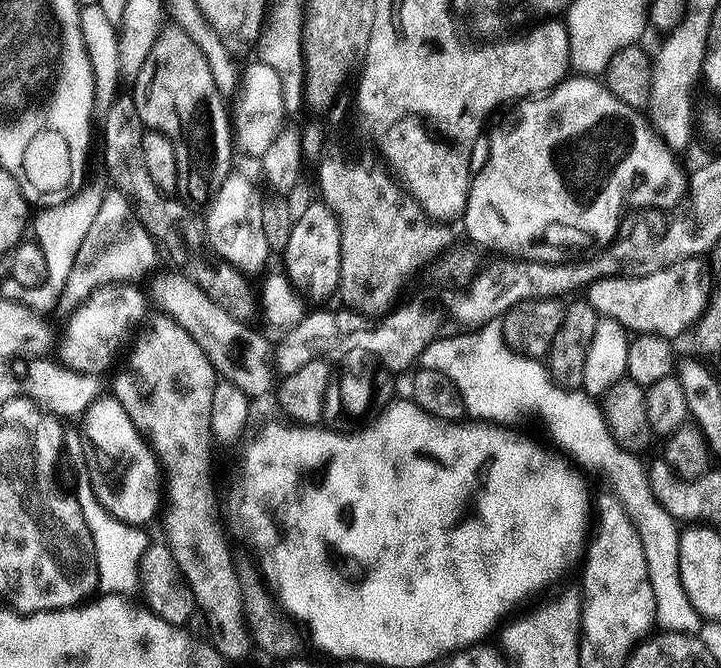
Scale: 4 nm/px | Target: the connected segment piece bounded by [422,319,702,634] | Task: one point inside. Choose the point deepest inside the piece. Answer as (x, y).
(494, 381)

